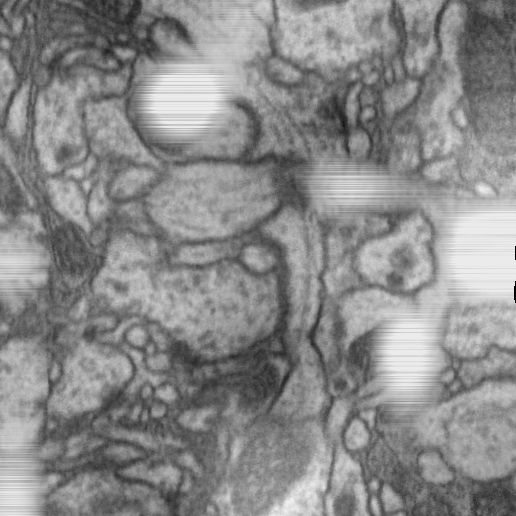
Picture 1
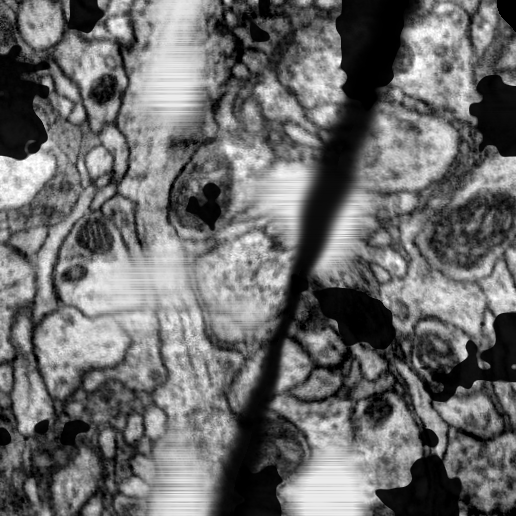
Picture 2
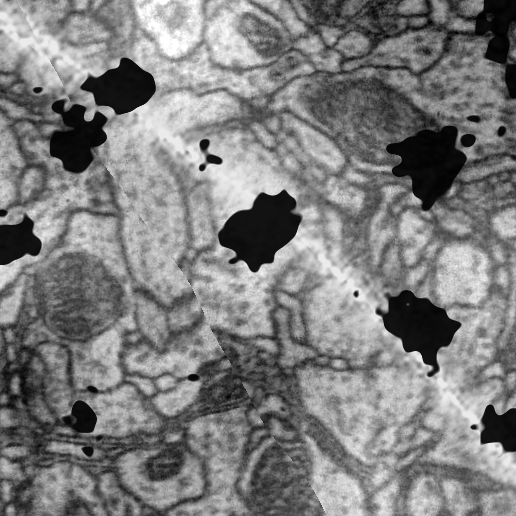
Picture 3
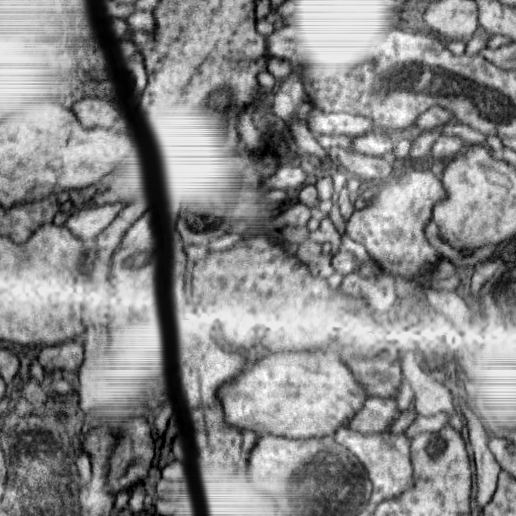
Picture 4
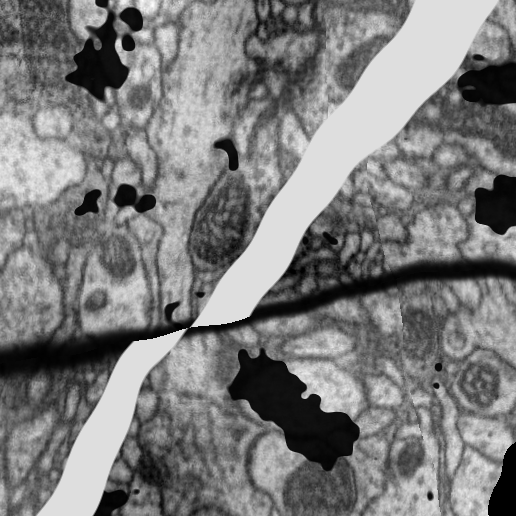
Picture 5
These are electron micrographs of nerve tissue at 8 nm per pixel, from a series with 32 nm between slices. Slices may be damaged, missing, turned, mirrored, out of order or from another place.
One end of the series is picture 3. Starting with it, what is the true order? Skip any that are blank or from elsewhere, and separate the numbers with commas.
3, 1, 4, 2, 5

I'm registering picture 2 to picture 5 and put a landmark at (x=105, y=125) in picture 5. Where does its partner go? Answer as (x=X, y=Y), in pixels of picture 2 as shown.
(x=74, y=121)

